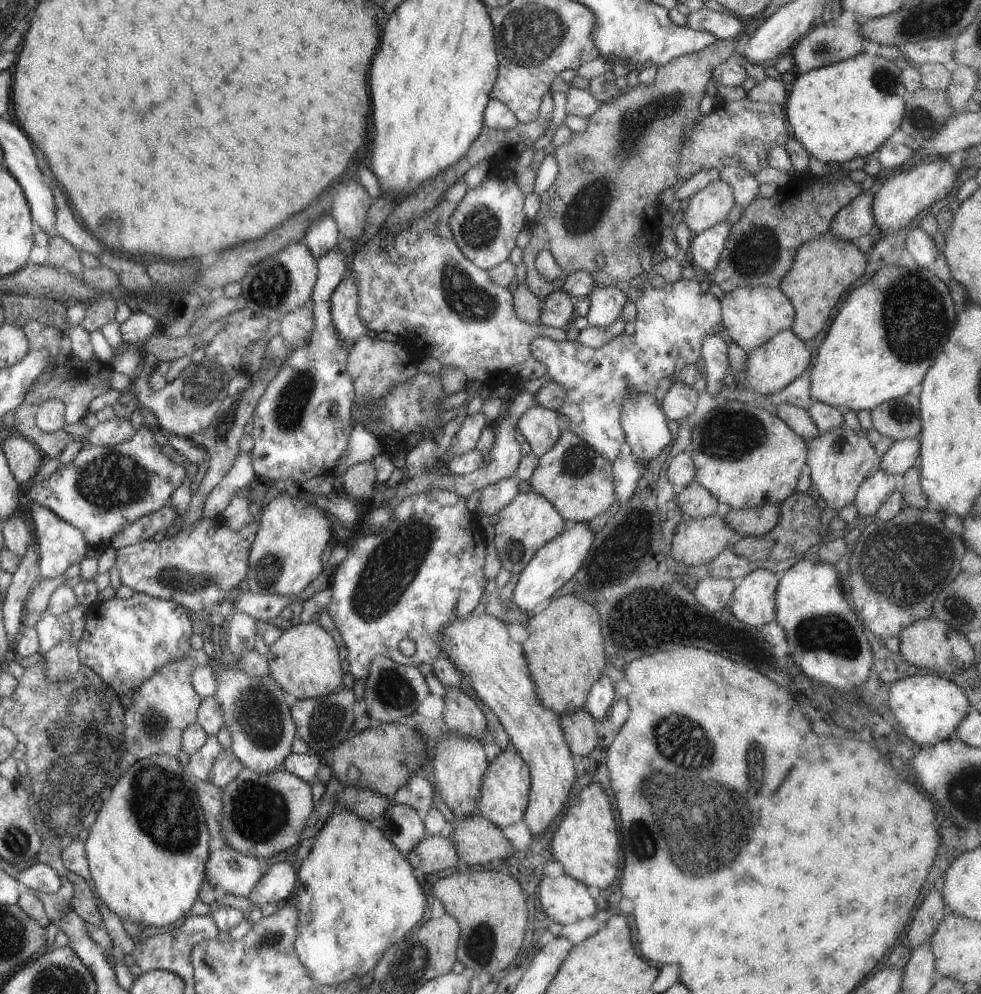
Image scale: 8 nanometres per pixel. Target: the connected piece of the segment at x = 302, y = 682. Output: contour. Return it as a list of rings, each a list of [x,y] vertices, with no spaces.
[[[316,620],[284,627],[284,632],[266,652],[268,668],[273,680],[286,692],[290,699],[318,699],[340,691],[342,676],[346,671],[343,649],[336,646],[331,632]]]

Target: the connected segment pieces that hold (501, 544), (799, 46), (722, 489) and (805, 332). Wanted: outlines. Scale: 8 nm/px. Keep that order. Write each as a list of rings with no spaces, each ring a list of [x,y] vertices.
[[[534,491],[519,492],[495,514],[494,544],[501,566],[512,574],[522,572],[536,552],[565,528],[567,528],[565,520],[549,500]]]
[[[817,22],[803,35],[789,53],[794,58],[794,70],[802,74],[820,67],[837,63],[862,52],[865,38],[859,30],[847,30],[820,26],[820,48],[818,48]]]
[[[742,401],[730,402],[730,404],[721,403],[716,408],[712,409],[708,413],[704,414],[700,418],[700,422],[694,426],[691,430],[692,444],[696,448],[692,448],[692,458],[694,466],[696,467],[696,474],[694,475],[694,480],[688,486],[685,486],[680,492],[676,495],[676,500],[678,506],[680,507],[681,514],[683,518],[690,519],[699,519],[712,516],[716,513],[718,504],[723,502],[728,504],[732,509],[747,509],[747,508],[756,508],[760,505],[769,505],[775,504],[779,505],[783,503],[786,499],[790,498],[791,494],[795,491],[799,476],[803,471],[804,466],[807,464],[807,444],[801,436],[798,436],[778,415],[774,412],[764,410],[763,408],[757,407],[754,404],[743,403]]]
[[[830,231],[798,248],[792,266],[783,276],[778,288],[794,307],[795,319],[791,329],[800,340],[810,344],[828,324],[840,298],[849,292],[848,288],[864,274],[866,259],[852,241],[835,237]]]

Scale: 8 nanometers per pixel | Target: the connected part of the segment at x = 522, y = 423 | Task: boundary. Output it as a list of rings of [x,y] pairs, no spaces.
[[[536,404],[519,416],[517,428],[530,444],[531,452],[541,457],[556,444],[562,424],[556,411]]]

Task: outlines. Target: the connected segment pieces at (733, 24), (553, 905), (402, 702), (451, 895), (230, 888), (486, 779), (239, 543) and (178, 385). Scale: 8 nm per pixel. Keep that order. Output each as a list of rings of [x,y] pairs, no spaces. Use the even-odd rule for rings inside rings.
[[[704,5],[687,15],[687,26],[695,31],[708,31],[717,39],[735,39],[745,29],[746,21],[730,11],[711,11]]]
[[[545,875],[538,885],[539,906],[552,920],[569,925],[595,914],[598,901],[588,893],[588,886],[570,875],[551,878]]]
[[[376,655],[370,663],[368,676],[364,679],[364,702],[373,723],[396,723],[403,716],[410,716],[418,705],[431,693],[425,676],[418,667],[398,664],[384,655]]]
[[[458,869],[434,883],[434,896],[441,900],[445,912],[454,916],[459,924],[457,960],[471,974],[488,972],[494,976],[508,968],[518,956],[529,915],[522,889],[511,876],[489,869],[480,872]]]
[[[224,846],[210,852],[205,864],[206,880],[228,894],[247,897],[263,875],[258,868],[260,859]]]
[[[504,750],[484,771],[481,782],[479,810],[476,812],[501,829],[506,826],[515,825],[524,816],[527,804],[529,803],[530,789],[531,774],[529,766],[515,750]]]
[[[201,518],[195,525],[183,526],[171,537],[160,542],[140,541],[117,549],[115,566],[121,584],[130,586],[136,593],[146,593],[153,597],[173,600],[189,611],[202,612],[209,616],[218,611],[219,603],[228,598],[230,592],[242,587],[249,569],[249,552],[255,539],[258,522],[246,523],[240,530],[232,531],[218,518]]]
[[[206,358],[199,363],[191,362],[176,379],[166,383],[166,386],[159,391],[154,392],[148,386],[148,380],[150,378],[144,372],[131,379],[130,387],[134,396],[137,396],[138,404],[156,414],[158,429],[166,434],[181,436],[185,439],[191,439],[192,434],[196,434],[204,428],[207,429],[219,411],[220,405],[228,397],[229,380],[226,373],[220,368],[220,365],[211,363]]]

